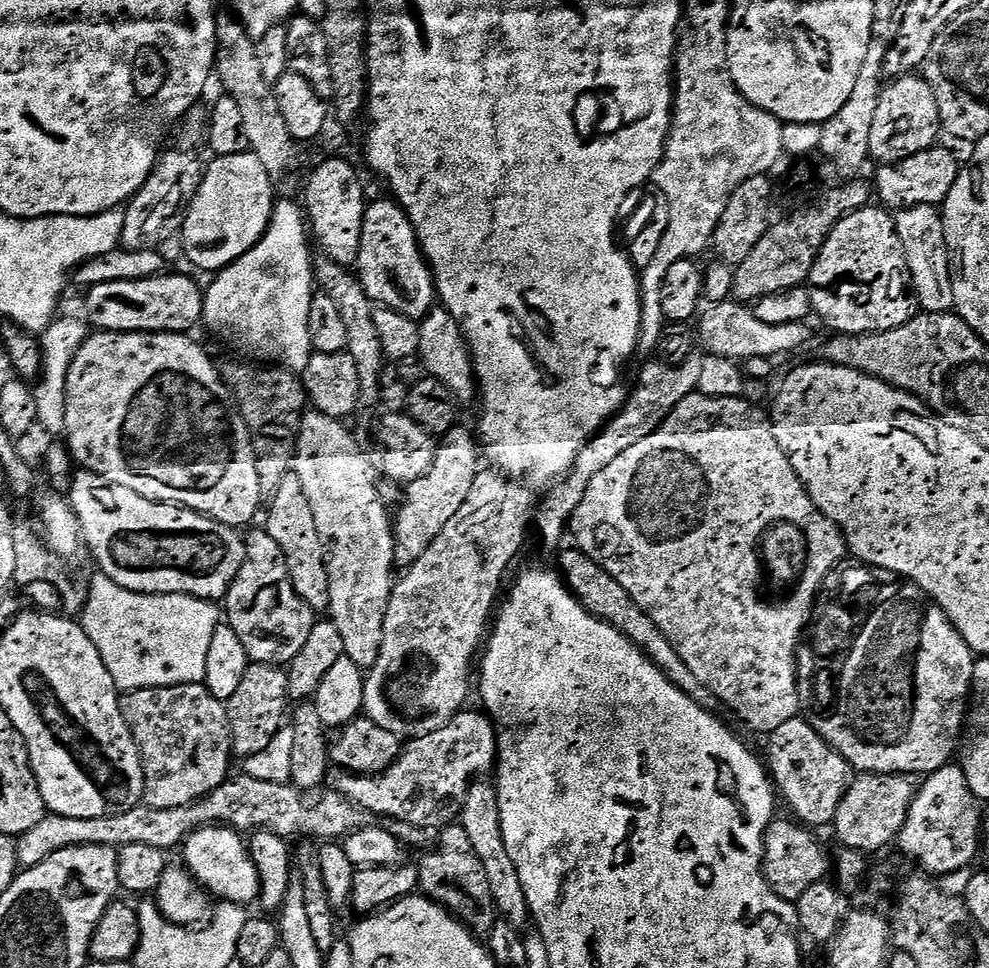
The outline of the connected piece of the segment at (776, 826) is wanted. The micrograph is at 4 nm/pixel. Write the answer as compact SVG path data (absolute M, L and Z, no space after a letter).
M776 818L768 825L764 835L762 873L765 883L774 894L778 894L778 898L795 902L802 894L806 894L806 890L810 890L810 886L821 883L827 877L824 876L827 872L829 875L830 860L828 864L823 846L811 836L813 833L807 827L788 820Z

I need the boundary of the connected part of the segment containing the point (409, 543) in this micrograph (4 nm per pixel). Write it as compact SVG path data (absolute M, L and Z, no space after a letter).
M457 426L439 437L430 470L422 474L422 478L406 485L395 509L397 512L394 512L394 556L399 563L401 560L404 566L411 565L432 545L434 538L442 534L446 522L458 514L462 502L466 502L466 494L470 494L470 486L474 486L474 478L481 471L480 460L482 464L482 448L473 429L471 432L468 428Z

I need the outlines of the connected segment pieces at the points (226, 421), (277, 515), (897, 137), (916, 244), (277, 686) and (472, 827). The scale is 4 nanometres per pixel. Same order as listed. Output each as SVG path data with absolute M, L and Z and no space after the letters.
M97 331L89 335L88 339L80 345L76 359L72 361L72 369L68 372L68 390L64 397L64 432L66 447L75 463L83 471L92 472L100 476L109 484L126 486L134 490L134 494L142 494L142 498L156 500L159 504L175 504L182 508L189 508L192 512L200 512L219 524L231 528L243 529L243 524L251 525L256 511L260 508L262 493L258 482L258 466L256 455L252 449L252 439L248 428L240 416L231 392L224 379L220 377L217 361L212 361L194 341L188 340L187 335L179 332L105 332Z
M293 470L282 478L282 486L271 493L272 505L268 508L268 524L266 530L274 542L282 550L288 567L288 577L302 602L310 606L313 612L328 612L330 590L328 589L328 566L326 563L326 545L320 539L314 526L314 513L310 510L310 502L306 502L306 490L302 490L302 482L298 482L298 474Z
M902 75L885 83L880 90L878 110L874 110L874 122L870 125L870 144L868 155L877 165L897 164L906 158L914 158L914 154L922 154L922 150L933 147L937 143L936 135L941 135L938 102L934 102L934 90L925 82L923 75Z
M914 206L897 211L894 216L896 233L908 263L908 275L914 289L914 300L926 312L950 312L948 295L954 291L954 268L948 265L950 249L944 237L941 213L933 206Z
M249 663L246 674L242 674L242 682L238 682L238 690L234 690L234 694L226 702L233 753L237 757L247 758L266 750L266 746L270 746L270 738L274 738L274 734L285 727L284 711L288 704L290 705L287 671L272 664Z
M473 782L468 785L468 791L462 797L464 805L460 808L458 822L466 830L470 838L470 846L474 846L474 854L482 858L482 870L486 870L486 882L490 882L490 894L496 903L496 911L508 924L520 928L529 923L530 913L526 894L522 890L522 882L518 878L518 870L514 862L510 862L510 854L506 854L506 842L502 838L502 822L500 807L496 797L495 787L491 783Z

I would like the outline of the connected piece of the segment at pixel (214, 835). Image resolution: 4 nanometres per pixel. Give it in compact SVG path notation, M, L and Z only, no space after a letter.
M205 826L196 829L190 837L190 842L182 848L183 863L190 866L197 881L213 897L223 898L225 901L236 901L247 905L248 899L255 897L260 891L260 879L256 873L256 864L252 861L249 849L242 841L241 833L223 826Z

